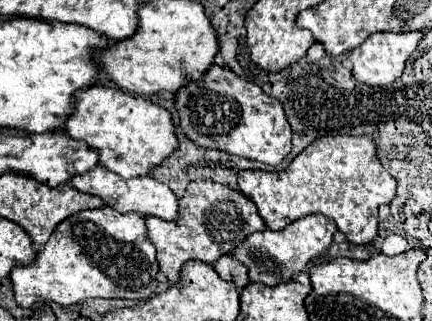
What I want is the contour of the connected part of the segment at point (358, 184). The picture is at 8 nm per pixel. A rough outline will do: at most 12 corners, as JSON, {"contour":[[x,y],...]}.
{"contour":[[322,136],[286,170],[242,170],[270,230],[308,214],[376,238],[396,180],[368,136]]}

